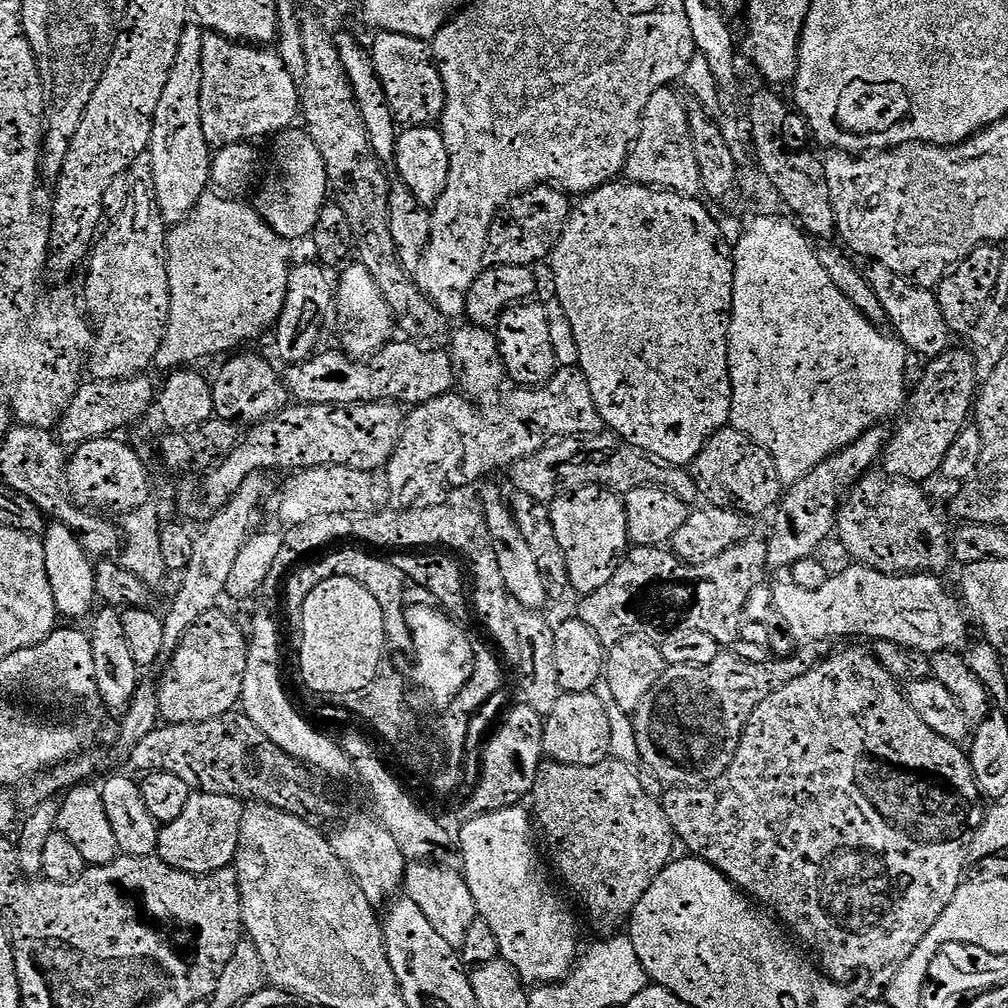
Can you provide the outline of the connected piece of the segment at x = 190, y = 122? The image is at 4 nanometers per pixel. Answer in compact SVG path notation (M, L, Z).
M186 30L178 56L167 79L161 101L155 111L148 159L152 166L150 182L156 196L156 206L167 225L183 224L211 183L212 149L202 129L202 54L201 33Z

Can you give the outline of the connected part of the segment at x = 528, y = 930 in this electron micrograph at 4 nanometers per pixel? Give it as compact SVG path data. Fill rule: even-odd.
M517 806L483 814L458 828L458 846L460 842L460 856L464 859L462 875L479 919L490 922L490 930L498 938L499 959L505 960L529 985L547 986L563 980L577 963L576 920L564 909L559 894L548 881L548 872L532 841L533 817L522 809Z

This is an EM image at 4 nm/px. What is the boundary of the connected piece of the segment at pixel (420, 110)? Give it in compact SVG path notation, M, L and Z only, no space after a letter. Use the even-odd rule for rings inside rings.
M375 33L376 41L370 47L372 65L384 87L392 107L392 115L400 126L432 126L444 115L444 83L440 70L432 58L429 45L406 34Z

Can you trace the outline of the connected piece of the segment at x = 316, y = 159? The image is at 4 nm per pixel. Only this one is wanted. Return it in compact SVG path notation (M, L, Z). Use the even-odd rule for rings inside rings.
M293 126L279 133L274 143L272 169L254 199L254 207L283 240L295 242L303 236L304 239L311 237L312 228L318 222L318 214L329 199L326 162L303 127Z

